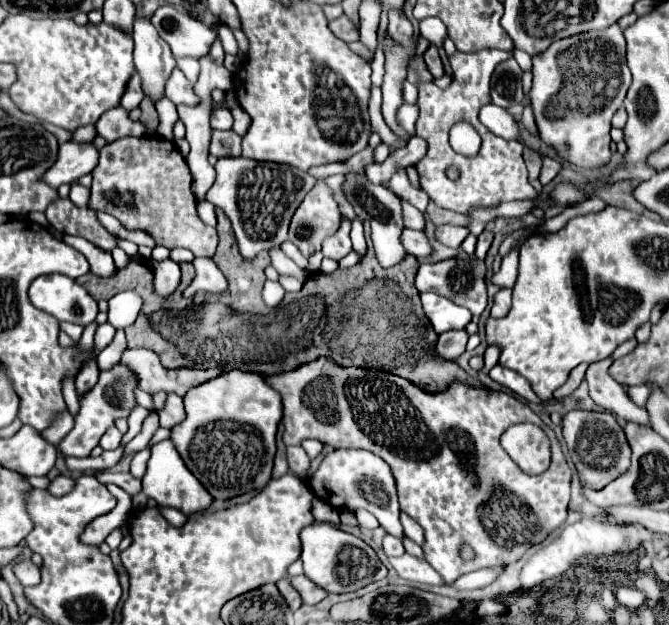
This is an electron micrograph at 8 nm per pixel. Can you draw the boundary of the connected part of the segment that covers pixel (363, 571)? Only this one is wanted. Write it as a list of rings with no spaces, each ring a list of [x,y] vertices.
[[[311,523],[305,529],[301,529],[301,561],[305,577],[309,577],[315,585],[325,589],[327,593],[345,593],[355,591],[371,581],[377,581],[385,577],[387,569],[377,559],[375,551],[365,545],[359,537],[343,533],[341,529],[329,525],[329,523]]]

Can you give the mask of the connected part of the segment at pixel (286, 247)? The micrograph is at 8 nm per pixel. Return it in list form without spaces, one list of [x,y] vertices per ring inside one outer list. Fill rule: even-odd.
[[[285,241],[285,243],[281,245],[281,249],[283,249],[283,251],[285,251],[285,255],[287,255],[287,257],[291,257],[291,259],[301,267],[301,269],[305,269],[305,267],[307,267],[307,259],[299,253],[299,249],[297,249],[291,241]]]

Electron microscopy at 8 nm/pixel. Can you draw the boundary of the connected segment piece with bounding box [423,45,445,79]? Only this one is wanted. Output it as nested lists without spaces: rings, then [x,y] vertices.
[[[429,45],[429,49],[425,51],[425,55],[423,55],[423,59],[425,59],[425,63],[427,63],[427,69],[429,69],[429,73],[437,79],[437,77],[443,77],[443,63],[441,63],[441,57],[439,57],[439,51],[437,51],[437,47],[435,45]]]

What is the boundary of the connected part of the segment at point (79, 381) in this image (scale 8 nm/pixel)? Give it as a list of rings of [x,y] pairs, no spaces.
[[[93,355],[93,357],[89,357],[89,359],[83,363],[81,371],[77,373],[77,379],[75,379],[77,393],[89,391],[89,389],[97,383],[97,379],[99,379],[99,369],[97,369],[97,361],[95,361],[95,355]]]

